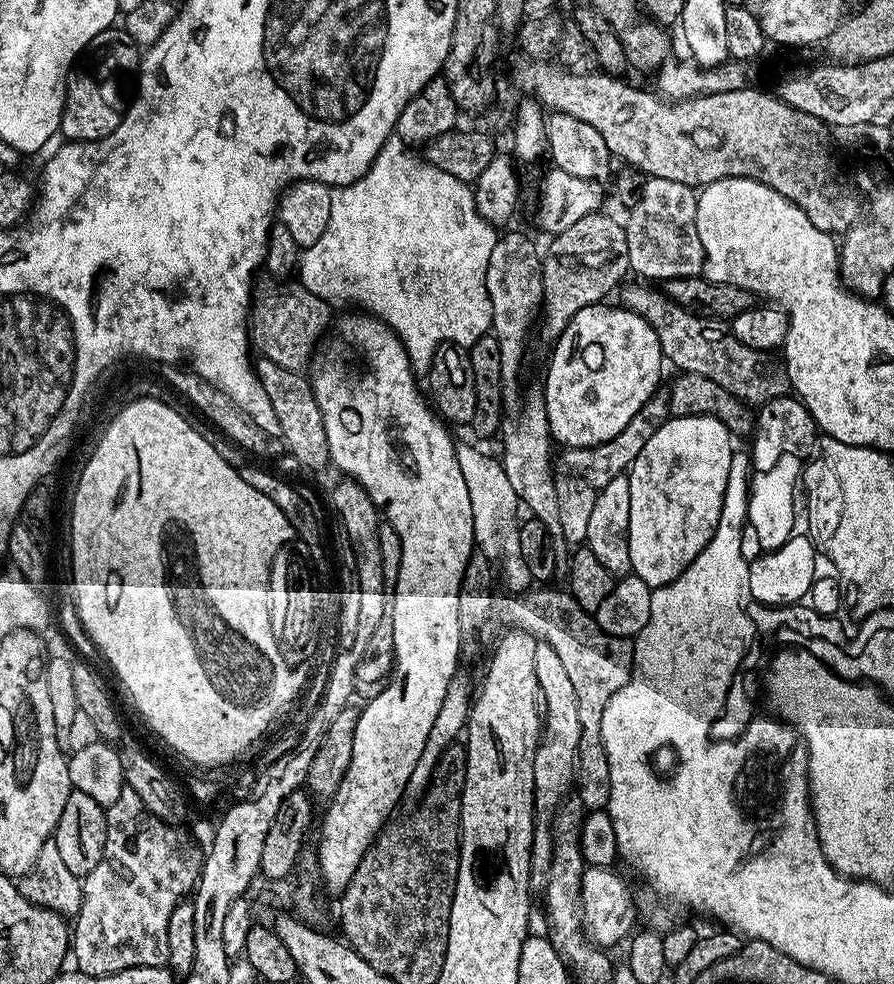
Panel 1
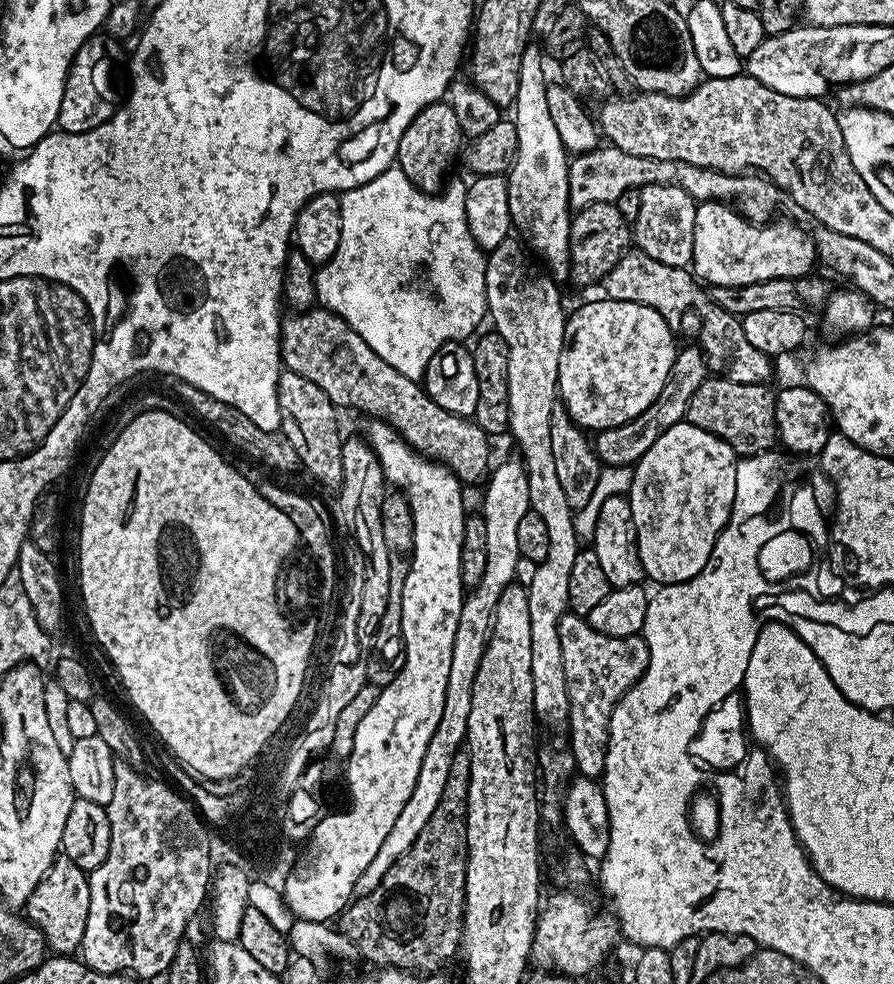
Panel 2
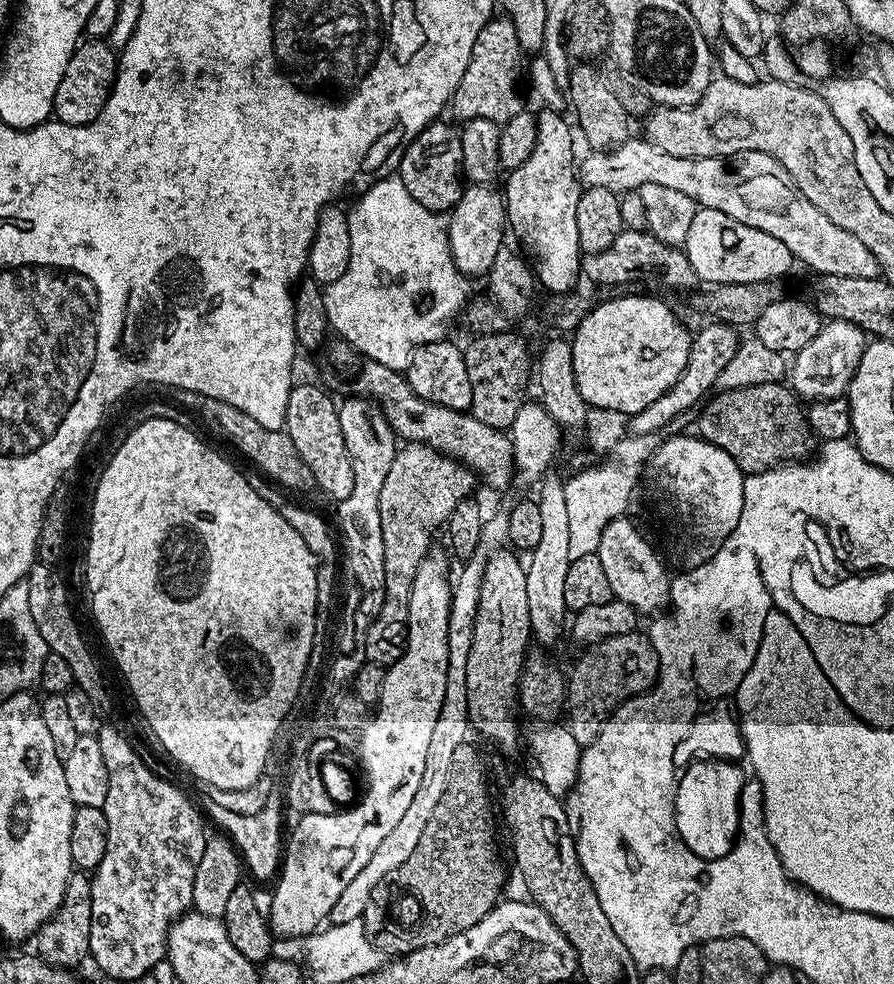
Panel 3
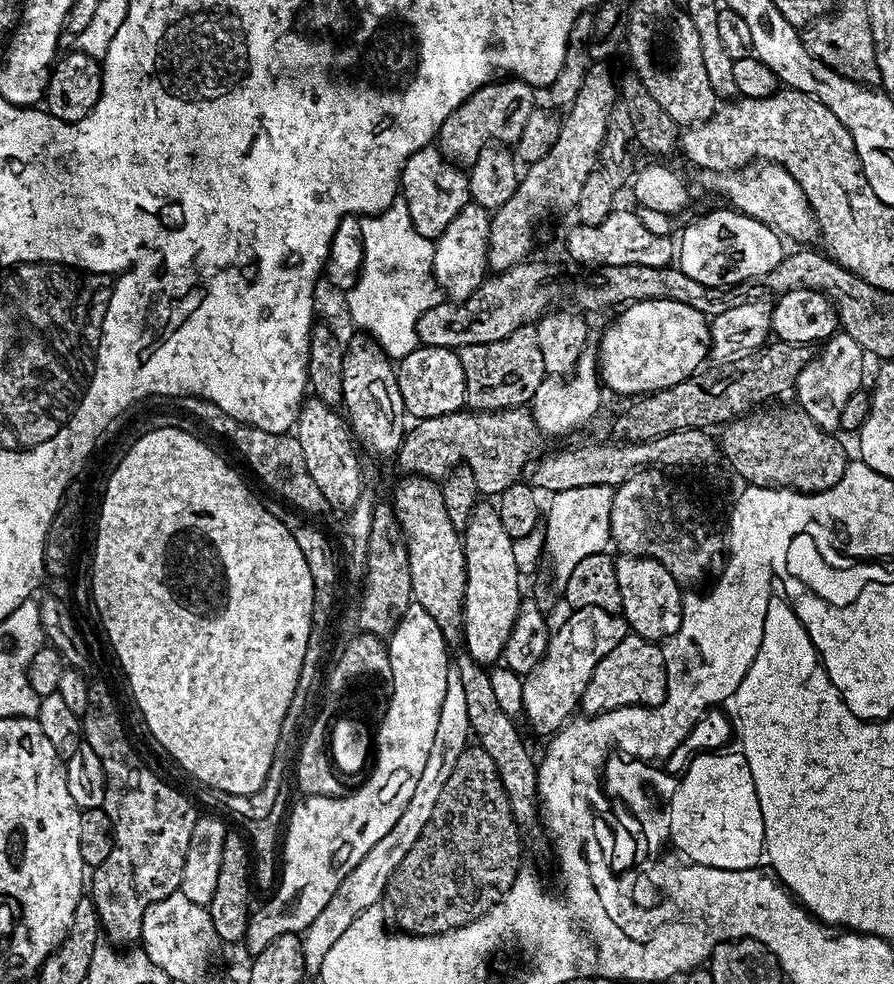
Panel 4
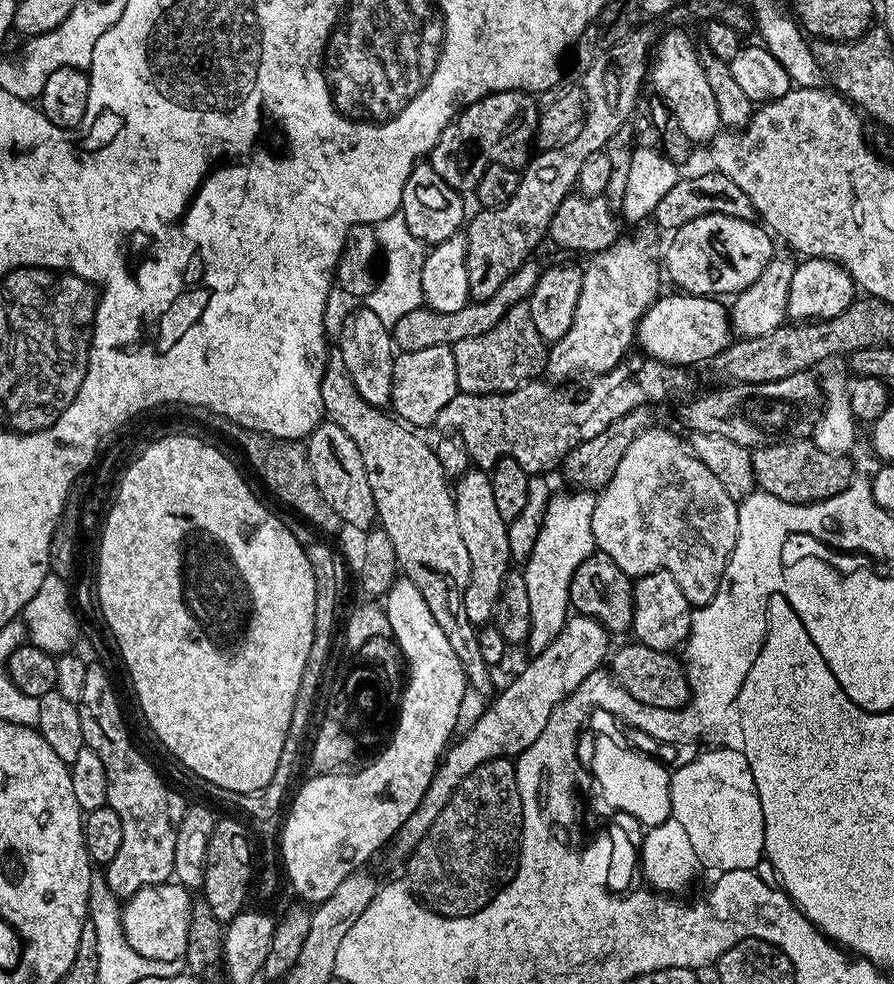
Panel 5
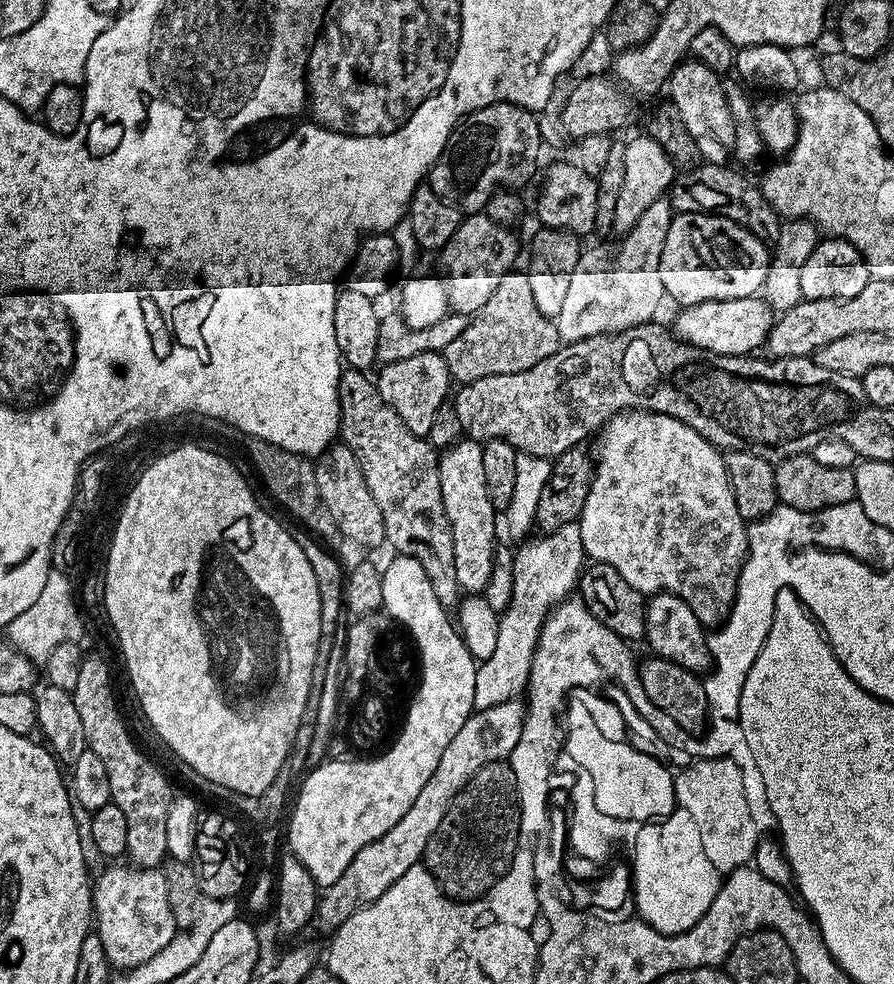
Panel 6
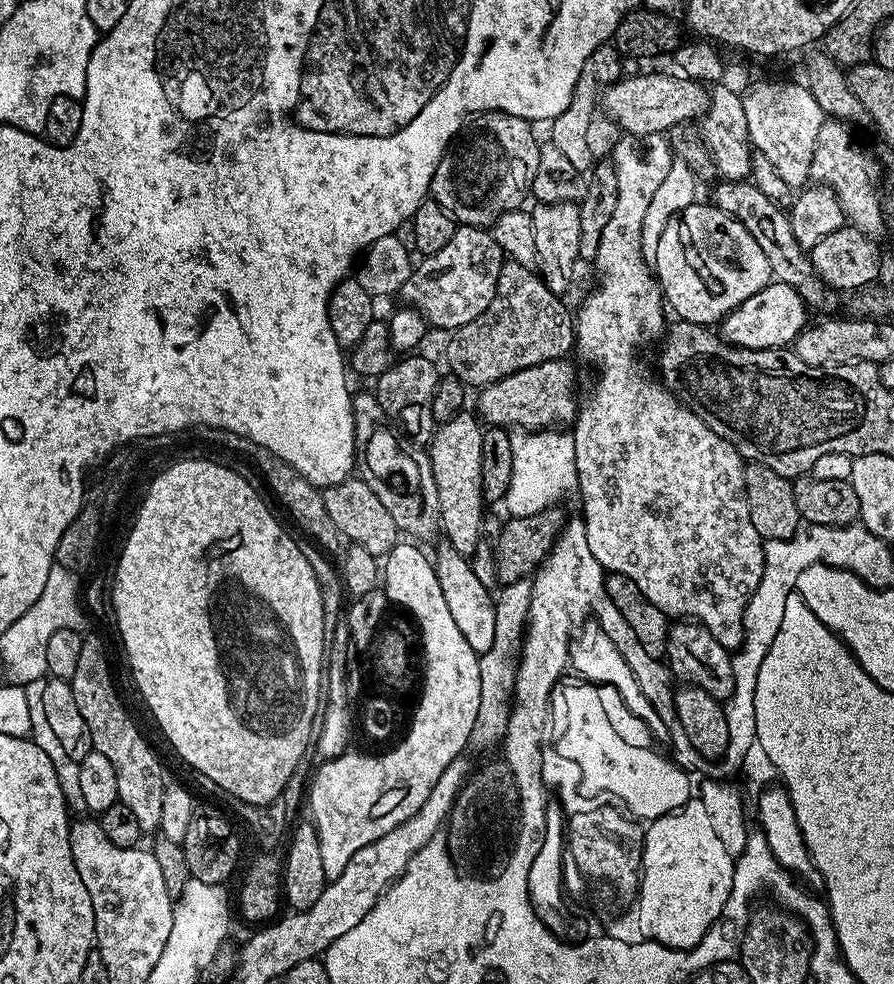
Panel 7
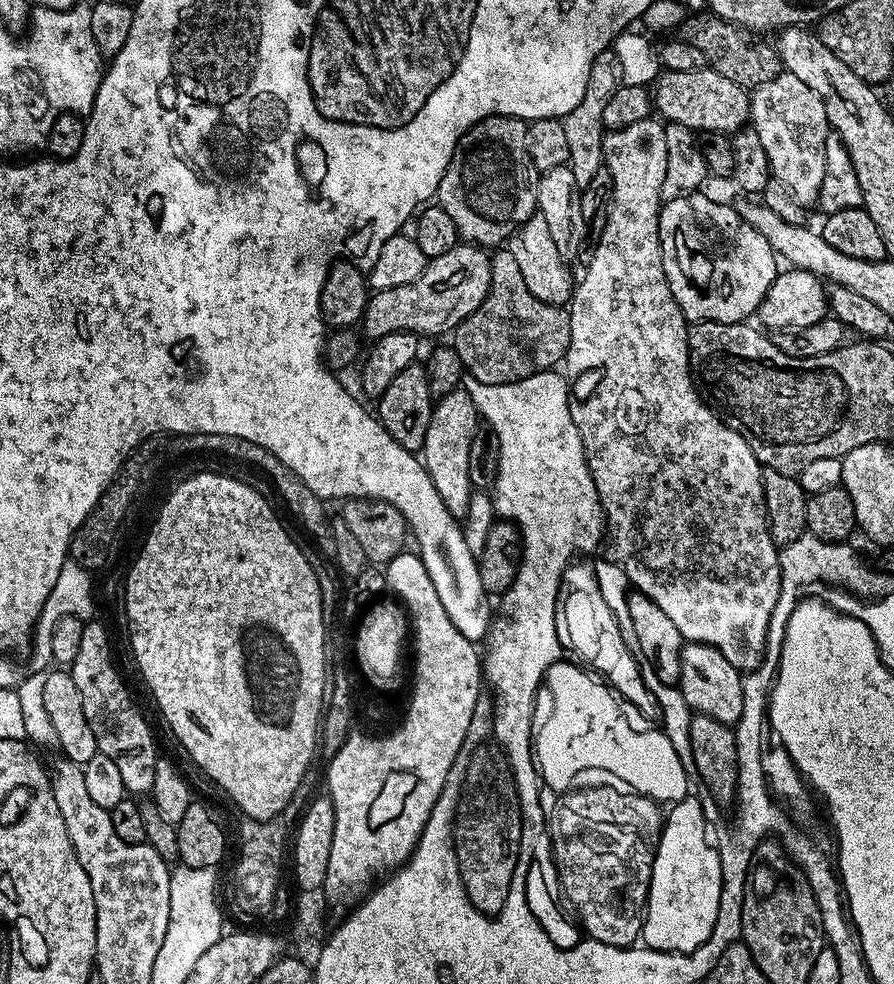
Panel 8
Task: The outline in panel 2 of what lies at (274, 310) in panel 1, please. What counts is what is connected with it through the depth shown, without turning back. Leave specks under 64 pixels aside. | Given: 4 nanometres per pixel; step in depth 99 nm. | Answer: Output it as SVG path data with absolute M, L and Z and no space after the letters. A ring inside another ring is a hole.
M313 306L299 314L288 315L283 317L280 325L280 358L287 371L302 374L302 378L314 382L314 386L318 386L318 390L322 390L337 409L357 408L360 412L369 412L369 417L383 420L421 456L447 465L461 483L472 484L487 475L490 438L473 419L442 410L442 406L431 400L417 381L406 378L406 374L398 374L390 362L382 362L382 358L378 358L378 354L374 354L374 350L370 350L354 330L350 330L341 316L335 316L327 308Z

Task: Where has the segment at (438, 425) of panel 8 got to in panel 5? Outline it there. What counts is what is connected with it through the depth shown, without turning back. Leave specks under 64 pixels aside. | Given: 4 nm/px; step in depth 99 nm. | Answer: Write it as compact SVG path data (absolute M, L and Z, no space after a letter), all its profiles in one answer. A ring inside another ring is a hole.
M469 470L459 477L454 484L456 498L456 513L458 514L458 530L462 533L462 542L466 542L466 554L470 554L470 582L466 586L466 614L470 622L477 626L484 626L493 619L495 608L500 603L501 592L504 589L504 580L510 571L510 543L507 541L509 521L498 514L494 503L494 486L491 475L484 470Z

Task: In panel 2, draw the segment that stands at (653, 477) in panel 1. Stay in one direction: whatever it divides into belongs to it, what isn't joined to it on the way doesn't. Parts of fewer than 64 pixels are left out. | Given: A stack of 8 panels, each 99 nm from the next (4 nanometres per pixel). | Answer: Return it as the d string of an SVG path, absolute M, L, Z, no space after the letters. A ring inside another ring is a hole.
M687 422L670 426L670 430L666 430L666 434L662 434L662 438L658 438L658 442L654 442L654 446L650 446L650 450L646 450L646 454L642 454L642 458L636 461L632 468L632 484L629 486L626 495L630 502L630 510L634 514L634 530L636 531L638 558L644 567L645 577L649 581L652 579L654 582L653 585L663 586L666 584L686 582L690 578L694 578L697 572L700 572L704 568L706 562L710 562L712 548L716 545L716 539L722 534L722 530L728 525L729 516L732 515L734 494L736 493L737 461L736 451L722 438L718 438L714 434L710 434L706 430L702 430L698 426Z

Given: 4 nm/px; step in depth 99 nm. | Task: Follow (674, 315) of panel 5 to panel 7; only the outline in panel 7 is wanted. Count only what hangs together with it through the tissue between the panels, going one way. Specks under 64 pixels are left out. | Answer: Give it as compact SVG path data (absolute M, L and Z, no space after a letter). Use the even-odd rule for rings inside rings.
M770 282L724 317L718 332L728 343L736 344L739 348L788 348L809 323L808 315L810 309L794 286Z

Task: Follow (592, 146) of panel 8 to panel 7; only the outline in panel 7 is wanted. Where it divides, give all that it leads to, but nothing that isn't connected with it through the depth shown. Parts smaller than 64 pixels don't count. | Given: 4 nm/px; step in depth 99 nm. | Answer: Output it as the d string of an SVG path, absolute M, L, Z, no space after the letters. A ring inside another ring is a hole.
M609 42L598 46L598 50L594 50L594 54L586 58L586 66L582 66L582 74L578 74L578 82L570 106L562 110L562 114L558 114L558 118L550 124L552 128L550 143L558 146L558 150L562 150L562 154L566 154L566 159L582 174L587 173L594 163L586 143L586 129L594 119L592 103L595 100L597 103L601 99L603 89L609 88L625 75L626 69L620 60L623 60L622 53L616 49L615 43Z

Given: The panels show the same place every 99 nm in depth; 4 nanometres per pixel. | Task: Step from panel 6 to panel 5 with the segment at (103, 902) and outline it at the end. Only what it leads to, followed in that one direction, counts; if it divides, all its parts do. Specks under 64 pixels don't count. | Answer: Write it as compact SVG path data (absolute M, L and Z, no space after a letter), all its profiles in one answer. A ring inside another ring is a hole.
M177 882L155 884L138 890L123 901L119 931L138 954L148 960L180 960L188 945L192 901L189 889Z

